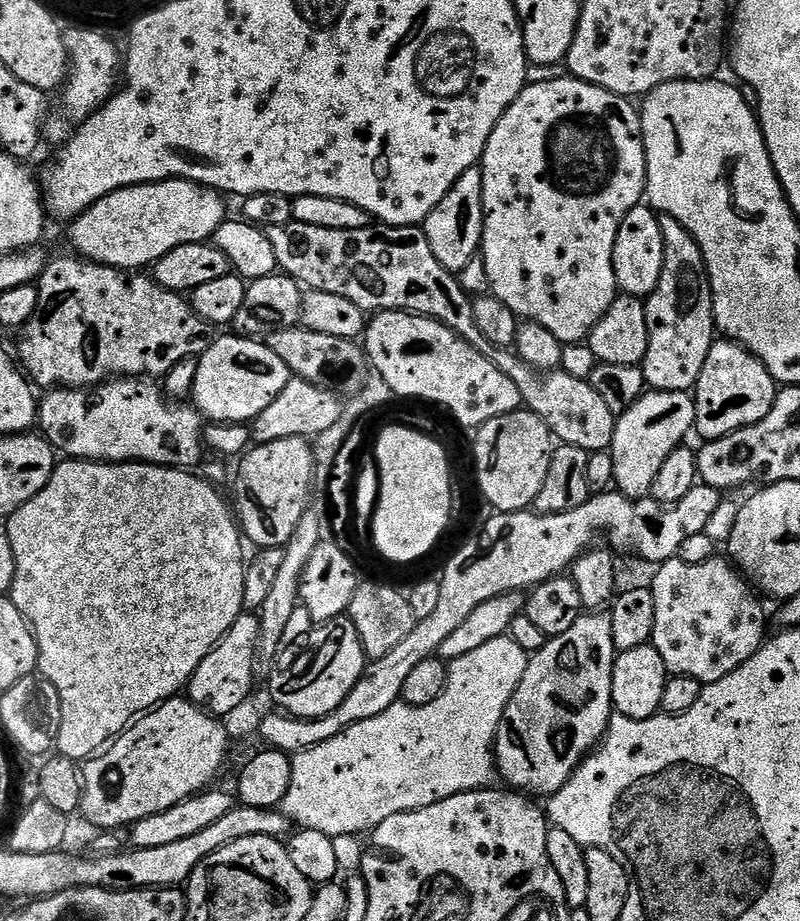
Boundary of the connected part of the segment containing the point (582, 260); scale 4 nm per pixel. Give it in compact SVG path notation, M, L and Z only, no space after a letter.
M567 78L568 80L540 80L529 83L518 94L515 102L508 107L506 114L502 114L502 118L498 122L498 126L494 126L494 134L490 134L488 145L484 151L482 167L484 169L484 242L482 245L482 260L484 256L484 272L488 275L488 280L492 283L490 288L491 295L498 297L502 302L506 302L506 306L510 306L510 310L516 312L517 317L523 318L525 321L541 324L546 326L546 330L550 330L550 334L554 334L554 338L558 338L563 345L570 345L577 342L587 341L588 335L592 333L592 328L606 314L606 310L610 310L610 306L616 301L618 289L616 286L616 275L614 274L614 266L612 259L614 258L614 242L618 238L618 226L622 226L622 218L626 218L626 214L630 209L635 208L637 204L645 199L646 189L648 187L648 171L646 170L646 150L644 149L644 135L642 134L642 126L640 125L640 114L631 99L615 96L610 90L599 88L593 84L587 84L575 78Z

